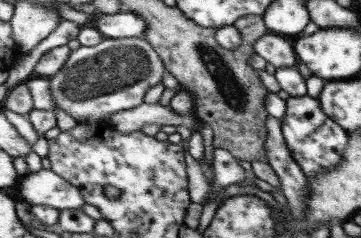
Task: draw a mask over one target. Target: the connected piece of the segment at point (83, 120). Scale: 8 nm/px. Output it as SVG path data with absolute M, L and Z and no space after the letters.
M103 38L96 45L71 51L62 68L50 76L48 87L56 109L70 115L76 124L90 124L140 105L146 91L161 83L164 69L144 38Z

